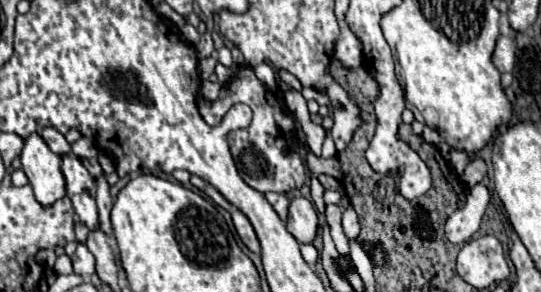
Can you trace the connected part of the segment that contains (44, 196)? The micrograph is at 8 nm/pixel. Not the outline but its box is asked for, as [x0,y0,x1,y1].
[20,132,66,206]

